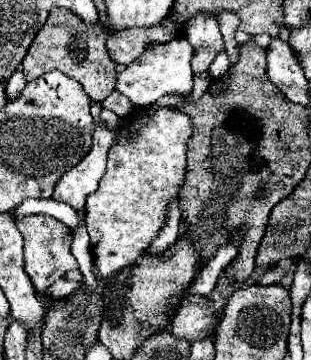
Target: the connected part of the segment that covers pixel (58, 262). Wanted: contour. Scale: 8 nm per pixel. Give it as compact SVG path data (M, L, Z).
M26 215L26 217L16 217L16 227L24 237L24 259L26 259L26 273L32 279L32 285L36 289L36 293L40 297L46 299L54 299L50 297L46 291L48 287L58 281L64 279L66 271L70 269L78 269L78 263L74 259L74 255L70 253L70 245L72 245L72 231L66 229L66 225L62 221L56 221L48 215Z

